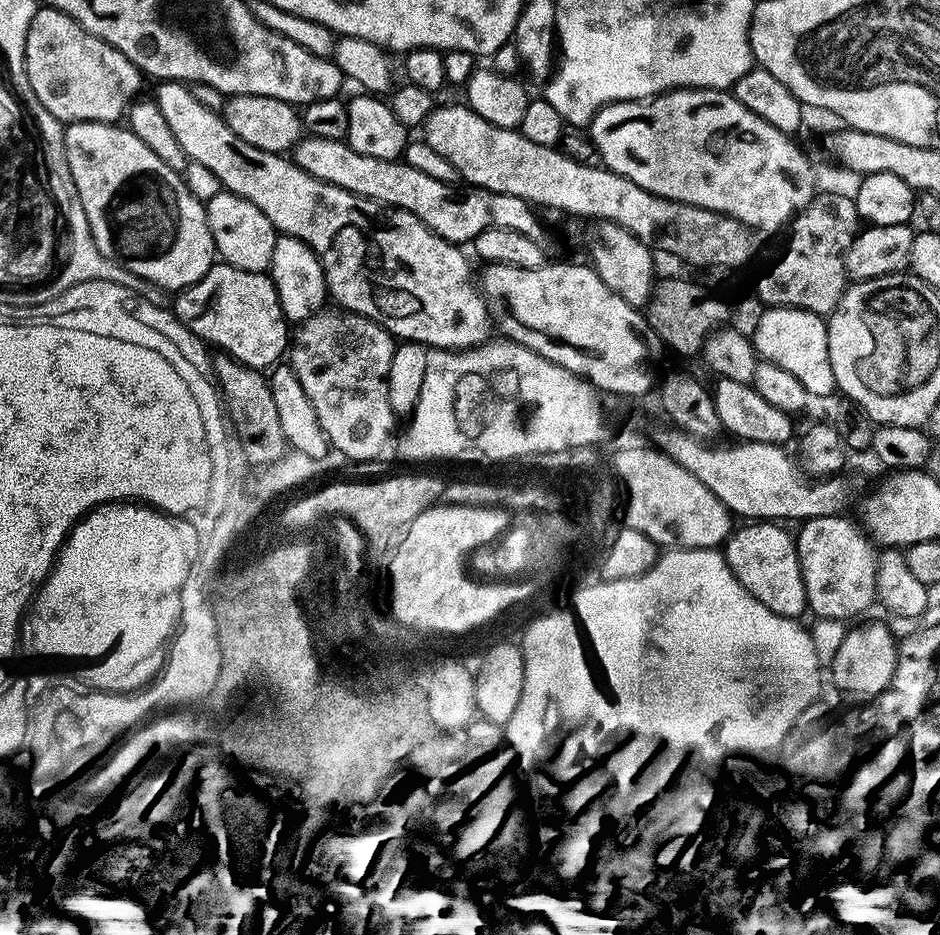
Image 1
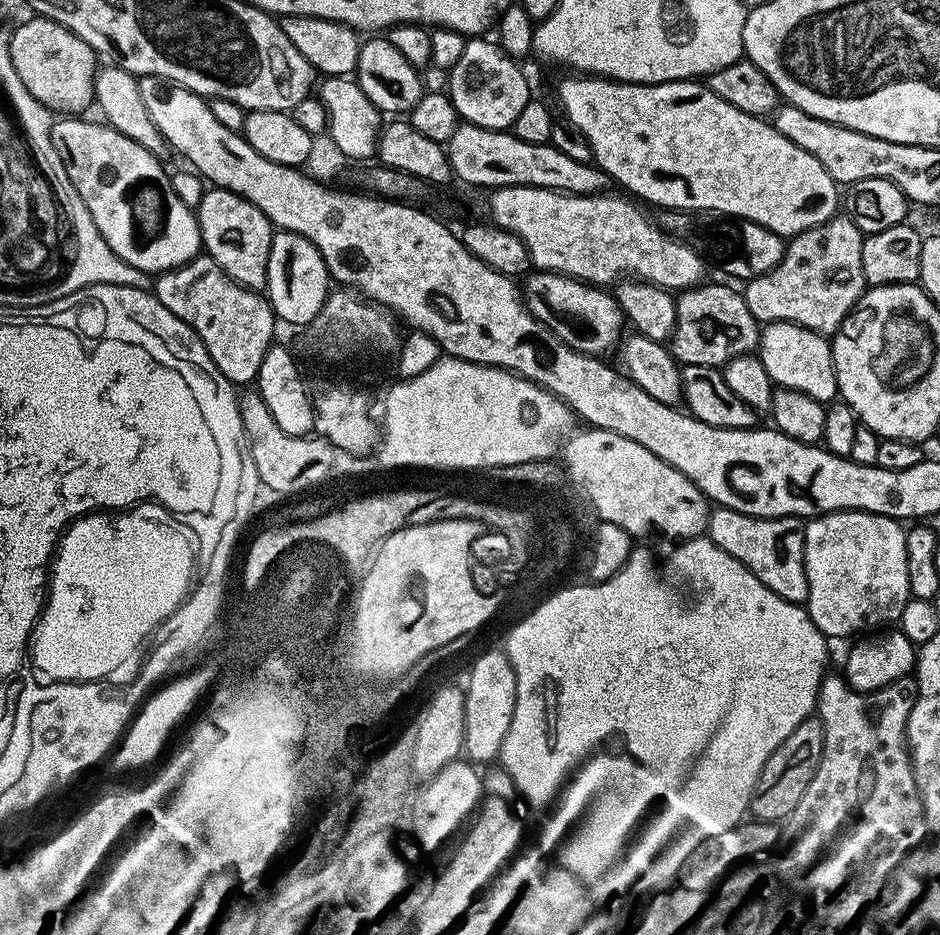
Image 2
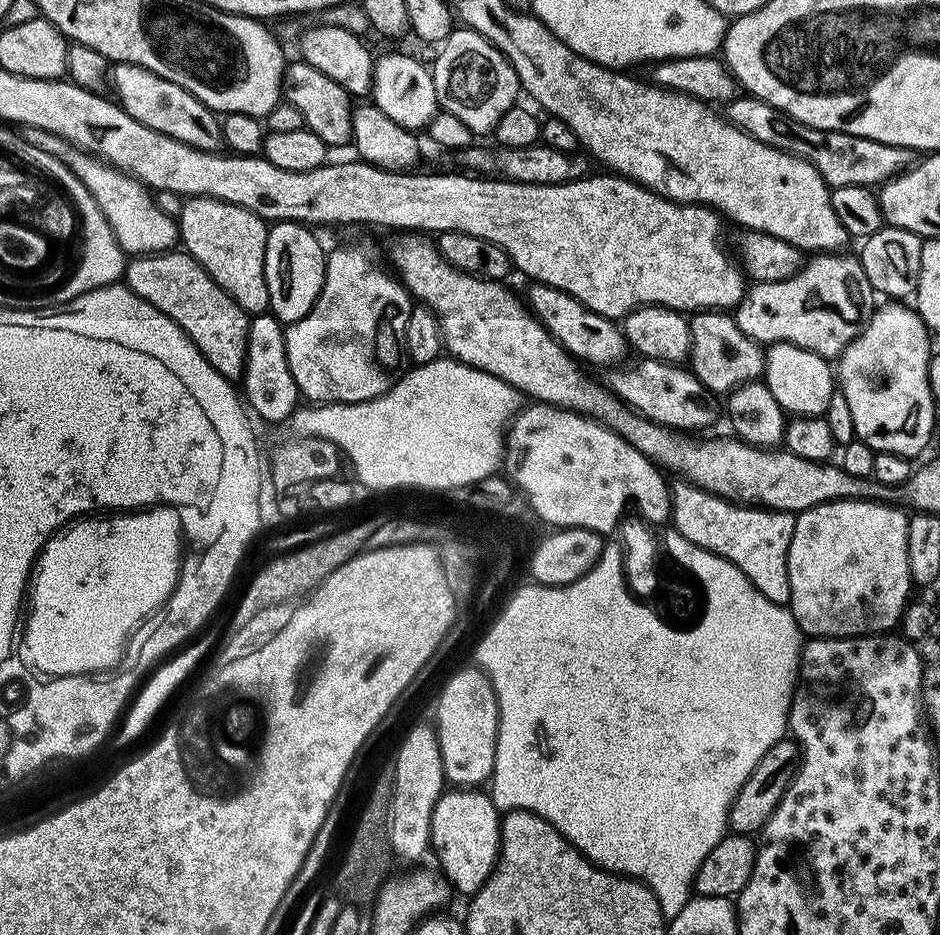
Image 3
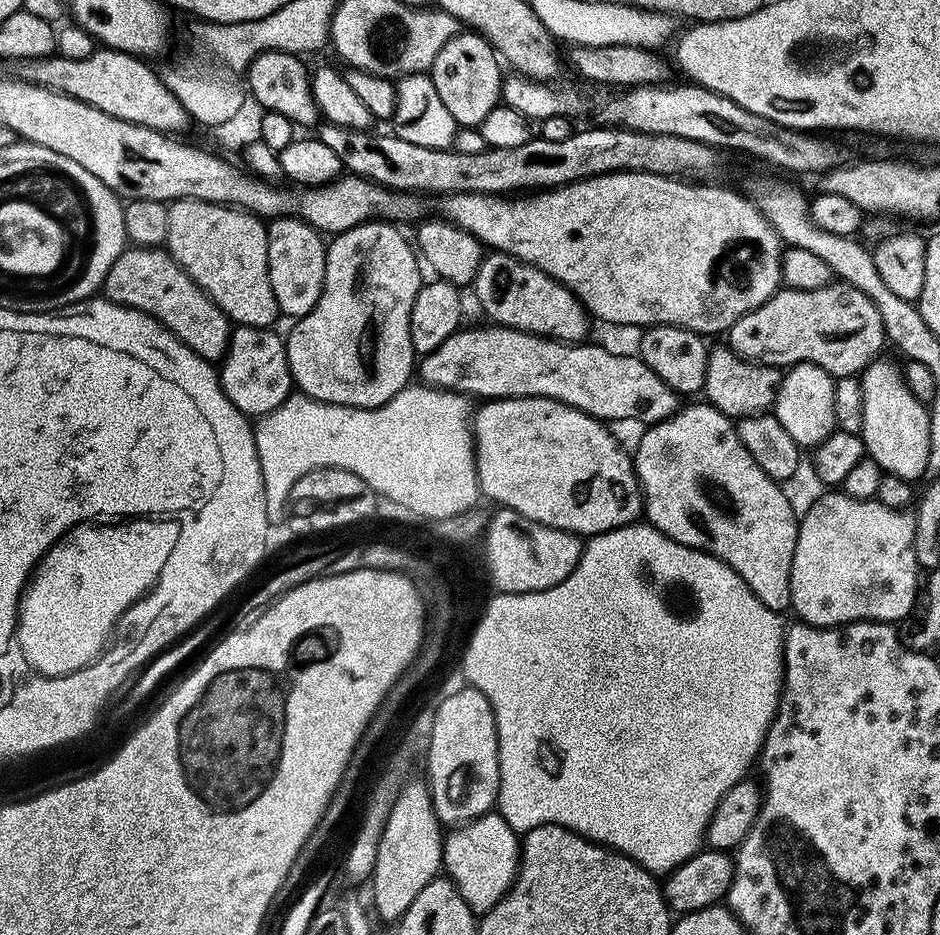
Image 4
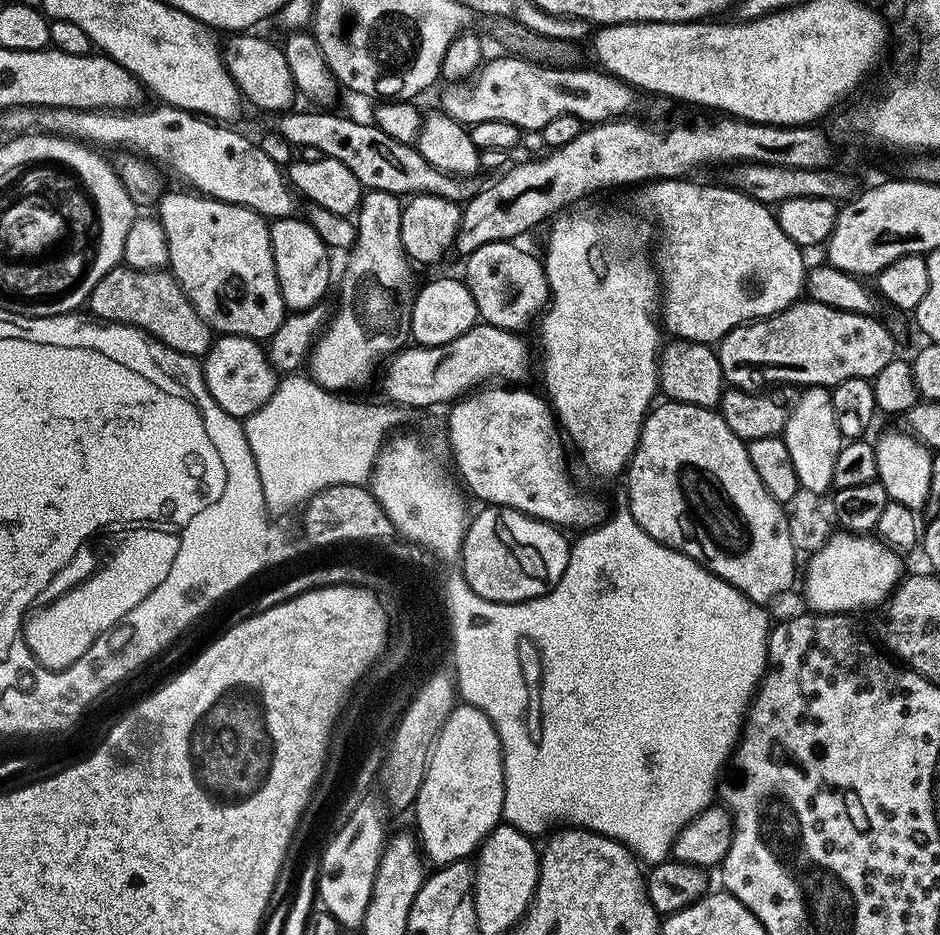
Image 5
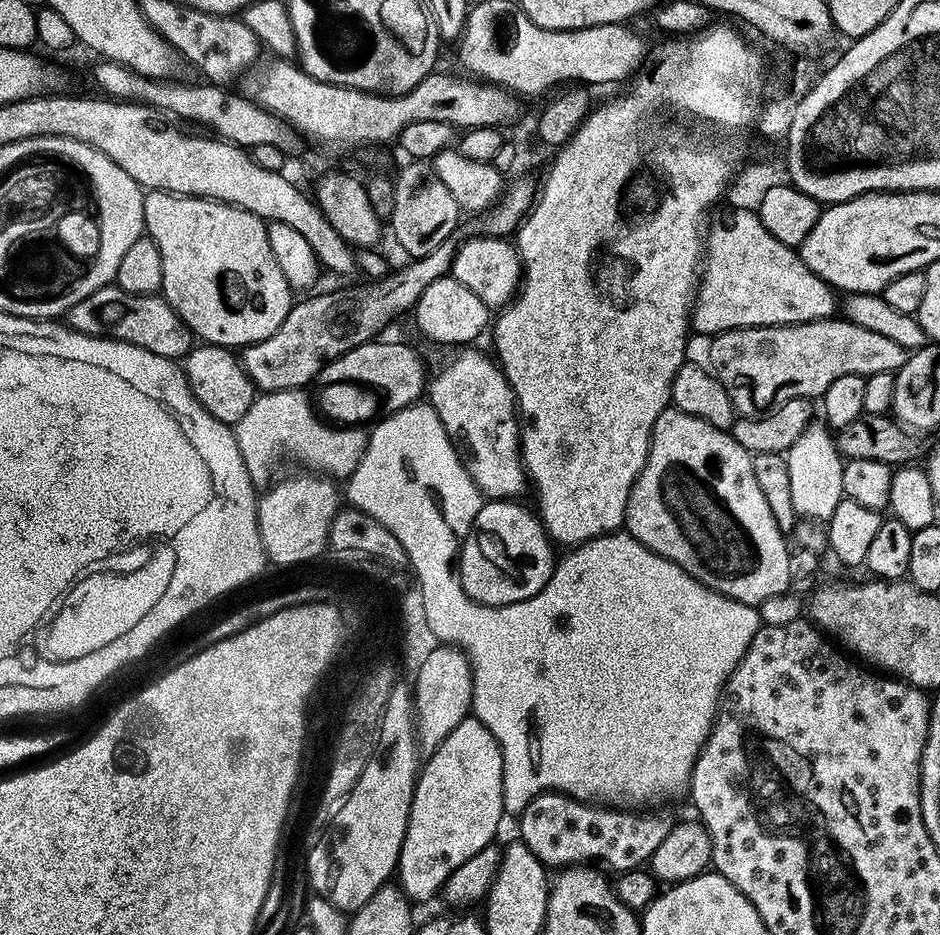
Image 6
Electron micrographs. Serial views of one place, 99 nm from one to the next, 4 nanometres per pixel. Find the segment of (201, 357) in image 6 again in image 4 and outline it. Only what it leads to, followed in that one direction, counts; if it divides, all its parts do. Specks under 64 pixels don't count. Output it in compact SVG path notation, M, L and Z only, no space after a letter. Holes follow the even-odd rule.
M233 327L228 353L219 365L218 375L220 387L230 402L249 418L259 418L274 411L294 392L288 349L282 336L272 328Z

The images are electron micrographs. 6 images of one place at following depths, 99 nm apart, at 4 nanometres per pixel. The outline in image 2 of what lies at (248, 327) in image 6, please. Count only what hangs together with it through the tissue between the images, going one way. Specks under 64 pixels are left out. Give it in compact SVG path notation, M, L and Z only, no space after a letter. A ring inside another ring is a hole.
M209 187L200 207L195 209L200 224L200 238L205 253L212 255L211 263L243 288L264 290L268 286L268 259L274 226L245 196L225 188Z

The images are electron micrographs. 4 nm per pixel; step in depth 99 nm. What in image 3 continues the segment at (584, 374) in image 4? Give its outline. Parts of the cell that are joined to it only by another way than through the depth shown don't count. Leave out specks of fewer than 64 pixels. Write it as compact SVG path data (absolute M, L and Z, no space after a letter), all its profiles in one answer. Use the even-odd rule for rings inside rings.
M643 358L637 361L609 371L612 373L606 381L607 387L621 403L647 420L685 434L695 433L695 428L708 428L715 422L717 397L687 367Z

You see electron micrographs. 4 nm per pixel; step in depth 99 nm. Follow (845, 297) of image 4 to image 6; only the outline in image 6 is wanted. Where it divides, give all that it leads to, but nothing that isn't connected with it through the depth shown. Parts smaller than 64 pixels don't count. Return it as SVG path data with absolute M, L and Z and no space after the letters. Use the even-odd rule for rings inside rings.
M846 318L811 320L805 324L782 324L771 328L735 328L711 337L708 360L737 413L744 418L767 414L790 398L823 397L834 378L858 374L865 378L874 372L895 374L909 353L898 342L874 334Z

